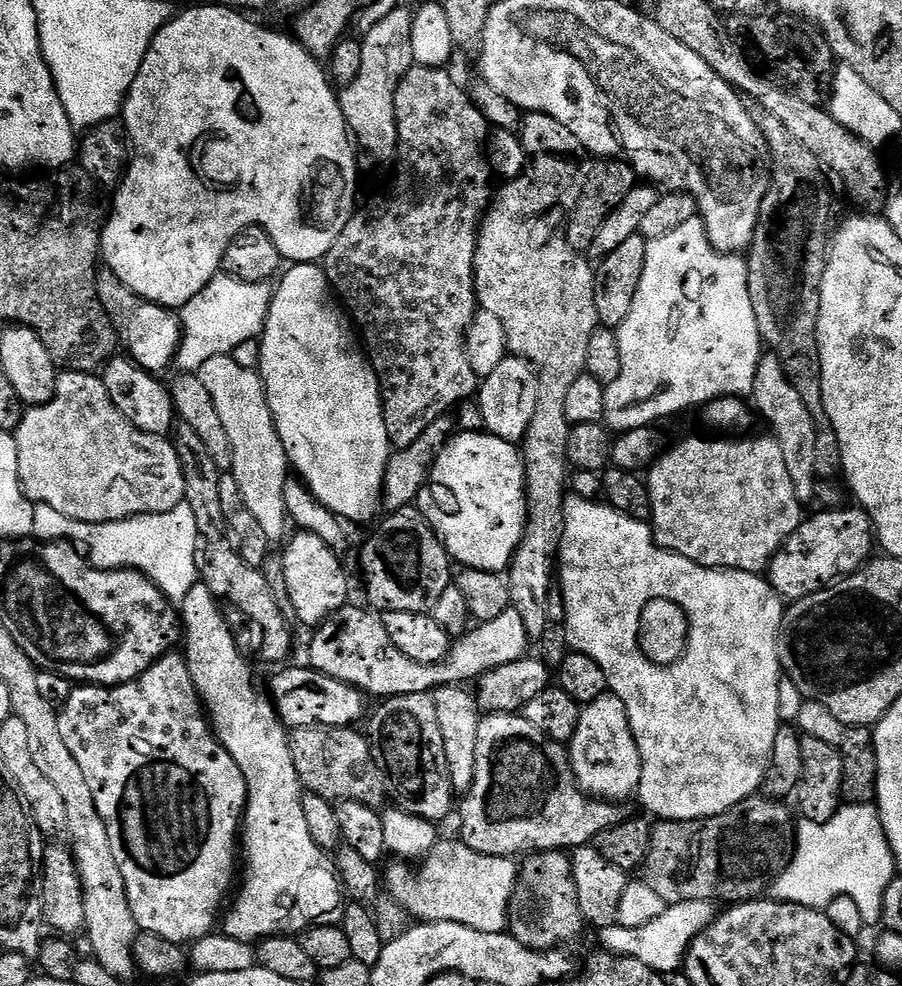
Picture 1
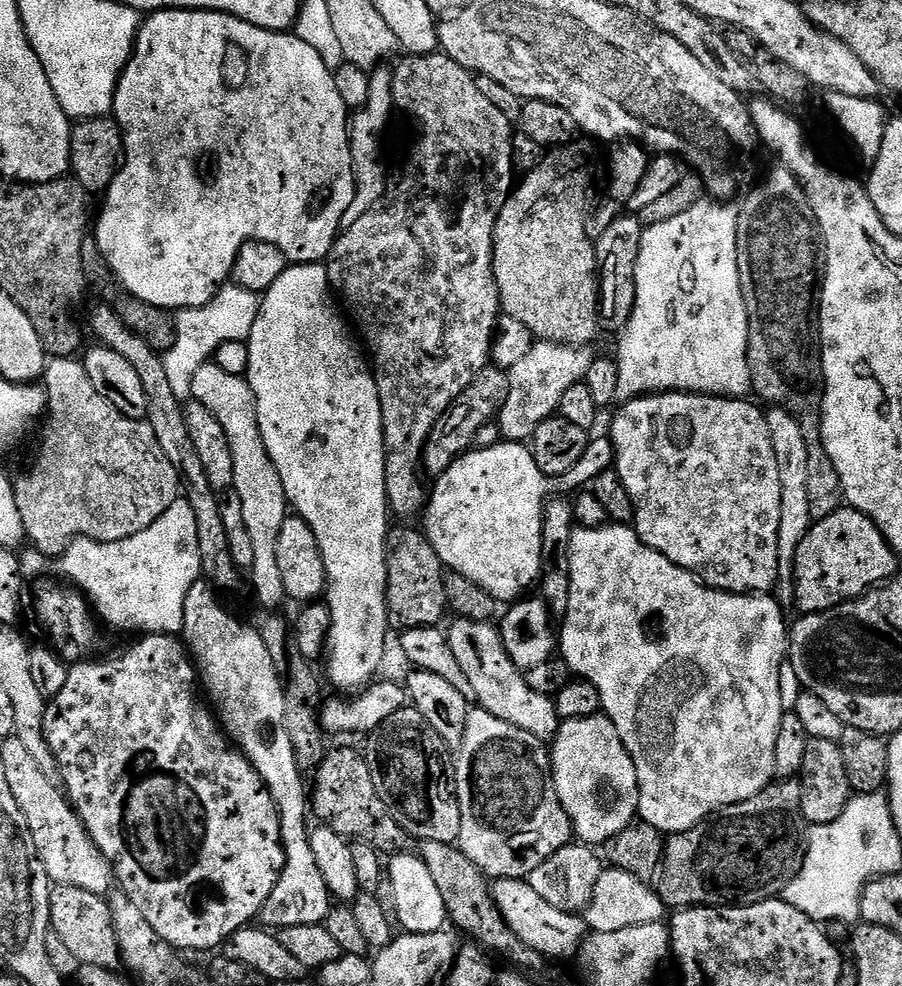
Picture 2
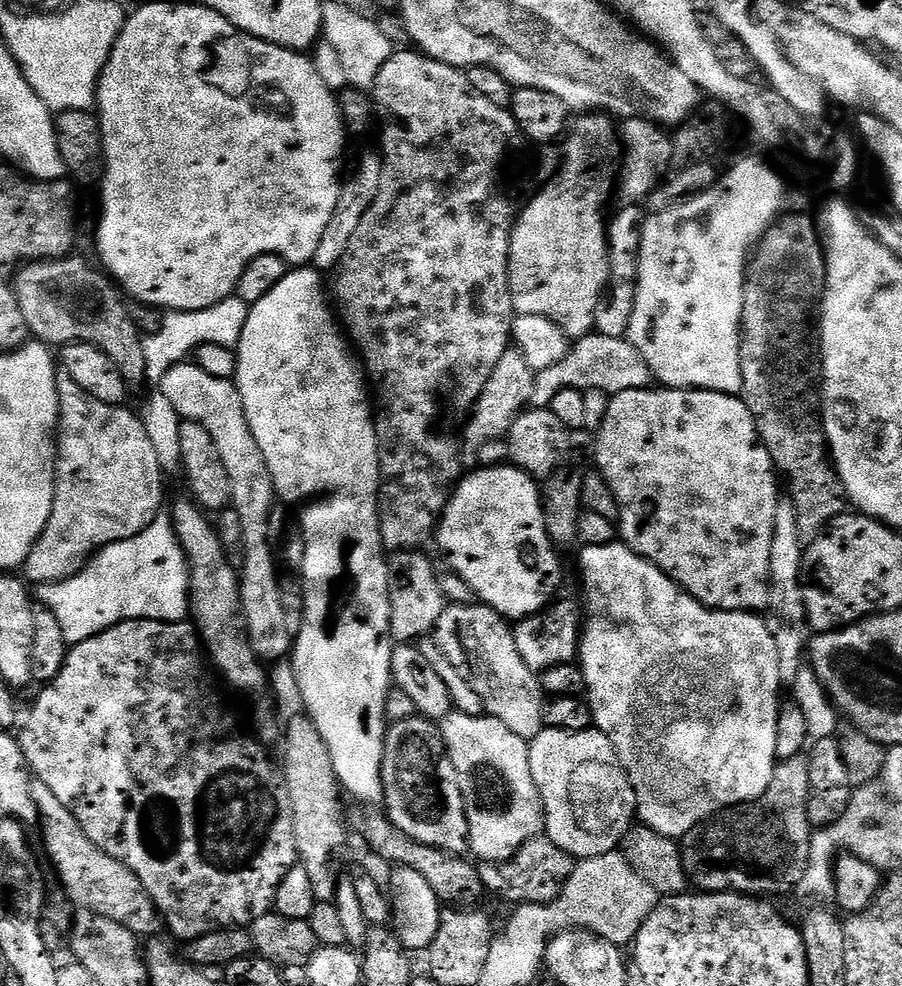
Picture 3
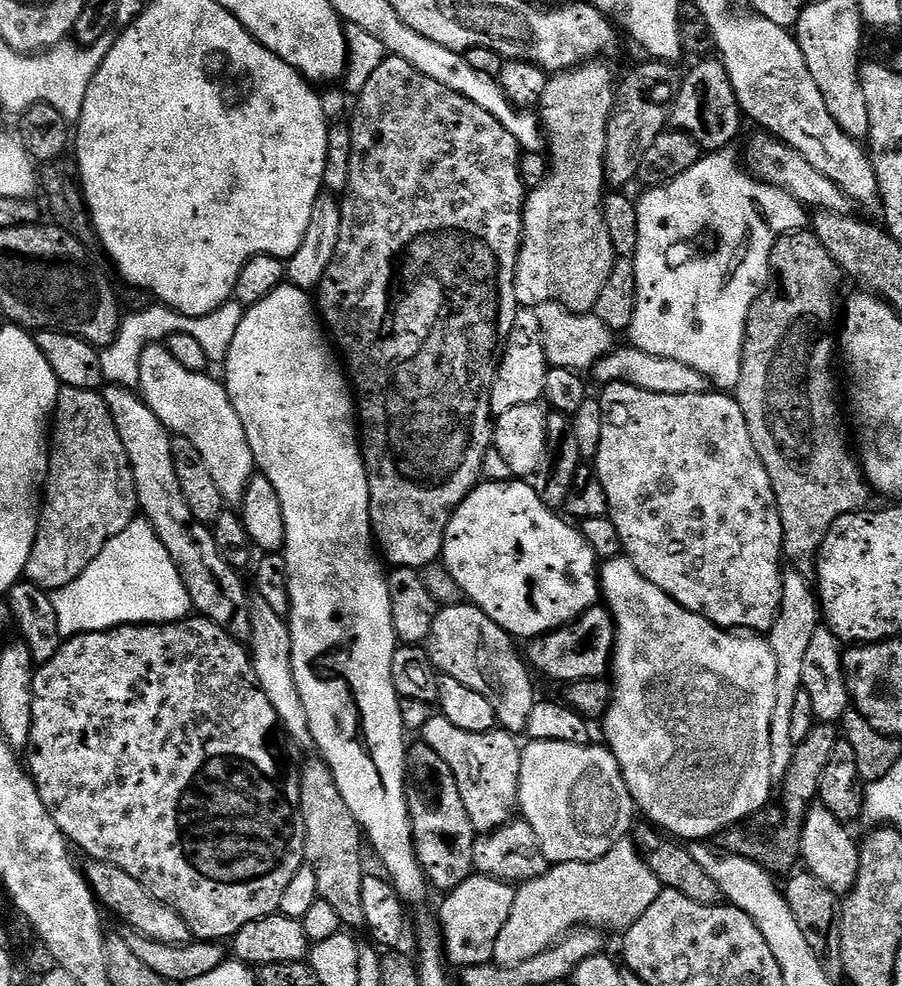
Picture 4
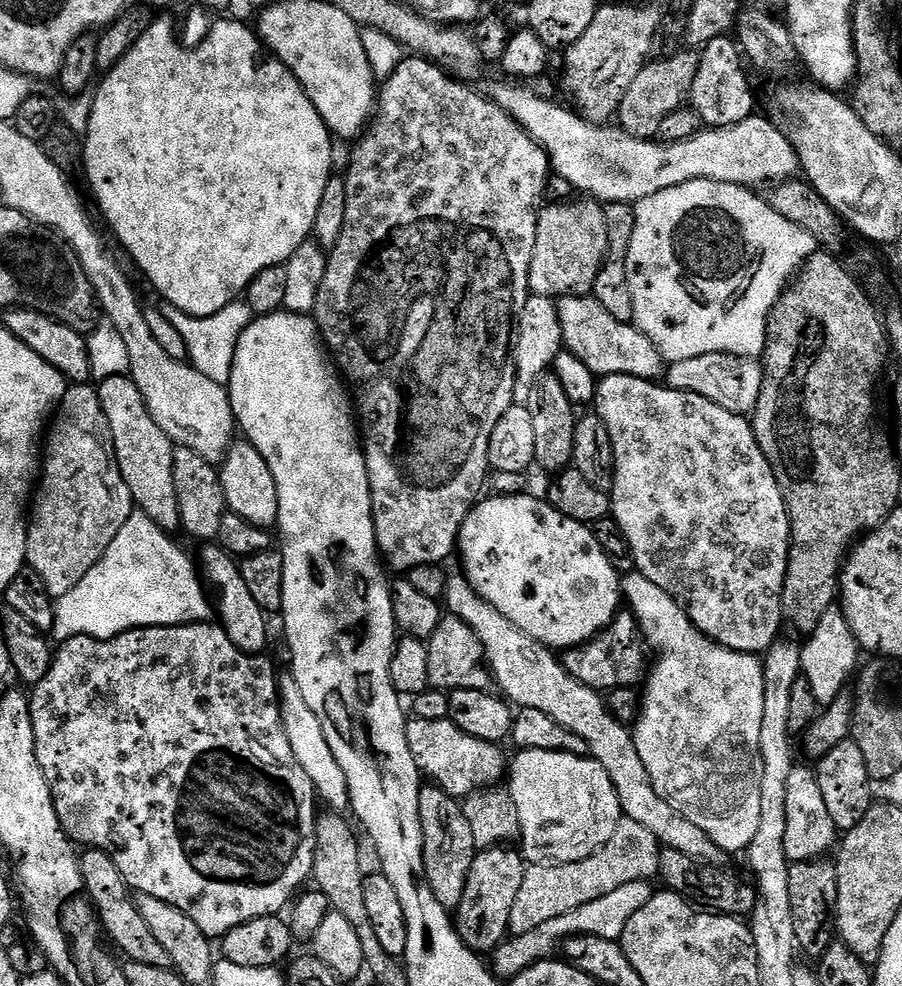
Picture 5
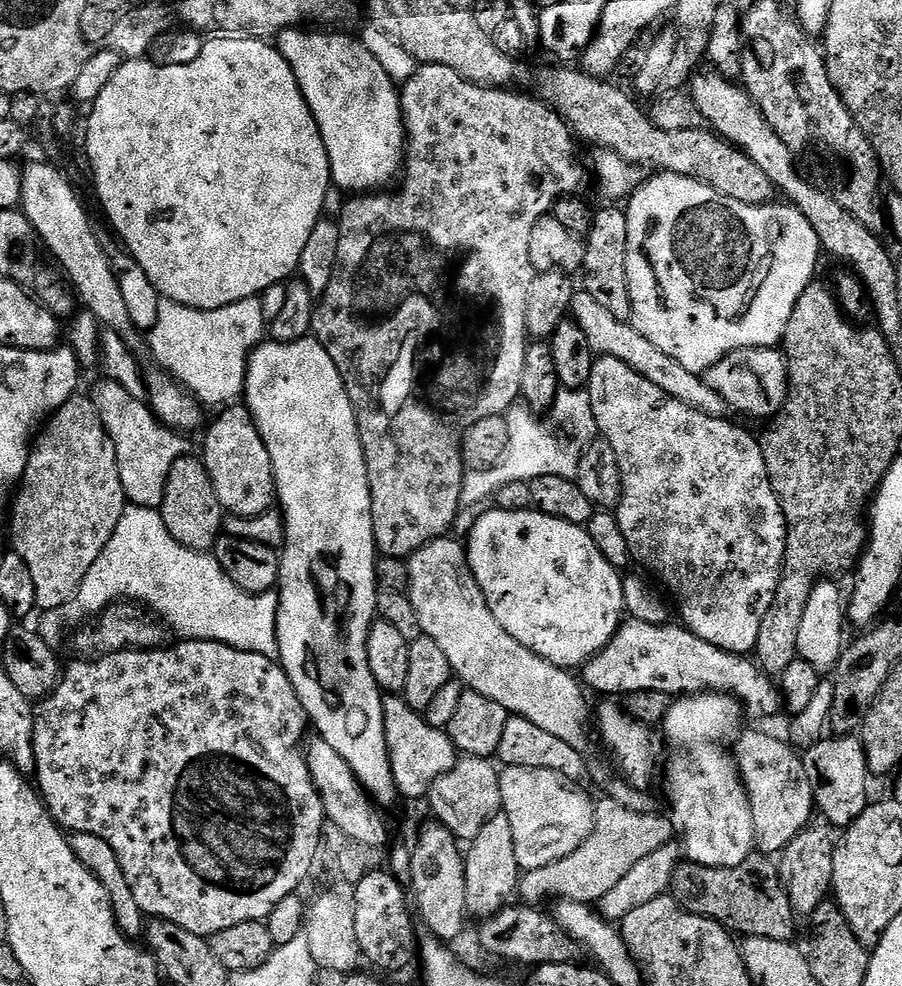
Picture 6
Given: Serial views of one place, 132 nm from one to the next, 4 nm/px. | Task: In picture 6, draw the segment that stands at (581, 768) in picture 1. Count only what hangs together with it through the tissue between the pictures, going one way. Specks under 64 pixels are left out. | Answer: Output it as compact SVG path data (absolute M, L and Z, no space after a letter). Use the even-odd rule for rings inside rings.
M526 766L505 767L500 773L502 786L502 802L500 807L510 818L510 826L514 833L514 854L518 854L518 866L524 872L538 870L542 866L550 866L566 854L574 854L582 842L590 838L596 825L596 804L594 800L579 787L573 786L563 780L554 770L538 770Z

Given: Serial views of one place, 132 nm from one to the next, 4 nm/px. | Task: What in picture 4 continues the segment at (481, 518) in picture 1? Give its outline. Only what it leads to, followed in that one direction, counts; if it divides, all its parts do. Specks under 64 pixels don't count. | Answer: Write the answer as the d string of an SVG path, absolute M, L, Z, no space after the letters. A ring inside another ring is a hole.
M513 478L506 482L477 484L446 526L442 563L454 574L454 582L458 582L465 597L498 622L502 630L524 642L574 624L583 612L597 607L602 596L594 550L590 550L579 527L561 516L543 504L531 483Z

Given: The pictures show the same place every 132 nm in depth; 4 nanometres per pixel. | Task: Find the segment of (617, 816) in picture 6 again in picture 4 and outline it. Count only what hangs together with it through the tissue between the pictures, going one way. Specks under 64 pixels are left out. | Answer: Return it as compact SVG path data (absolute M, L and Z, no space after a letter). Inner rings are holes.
M631 838L617 842L600 860L553 864L538 878L516 888L510 918L506 918L506 926L502 926L498 942L494 942L493 961L502 968L518 966L526 958L542 954L577 926L626 930L650 910L661 891L654 870L646 866Z

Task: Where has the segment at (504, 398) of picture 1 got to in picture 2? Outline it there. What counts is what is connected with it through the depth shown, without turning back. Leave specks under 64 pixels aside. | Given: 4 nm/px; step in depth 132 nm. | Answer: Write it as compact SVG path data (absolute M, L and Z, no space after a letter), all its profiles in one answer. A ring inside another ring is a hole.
M533 343L532 349L518 362L514 362L512 368L507 369L508 389L498 413L501 437L508 442L531 441L534 430L559 413L562 394L566 394L570 386L583 381L594 359L592 350L588 346Z

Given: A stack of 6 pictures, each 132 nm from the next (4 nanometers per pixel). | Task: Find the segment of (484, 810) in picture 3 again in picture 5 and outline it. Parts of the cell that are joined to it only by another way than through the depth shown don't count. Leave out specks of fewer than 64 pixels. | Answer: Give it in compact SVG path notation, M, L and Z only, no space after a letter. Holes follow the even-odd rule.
M418 720L407 721L406 742L410 746L410 754L414 754L414 762L420 767L421 773L428 776L435 787L441 788L446 794L463 798L476 792L479 788L490 788L499 785L506 776L506 756L504 748L498 744L482 742L482 738L470 738L470 734L462 734L452 721Z

